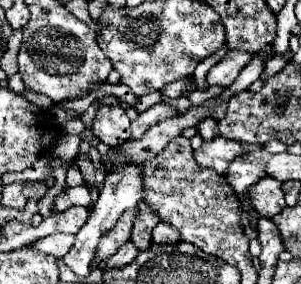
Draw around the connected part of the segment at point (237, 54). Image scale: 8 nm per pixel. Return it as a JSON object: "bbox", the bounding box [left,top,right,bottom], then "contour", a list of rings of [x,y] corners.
{"bbox":[206,50,252,86],"contour":[[[228,50],[228,54],[208,72],[206,84],[208,86],[230,86],[234,78],[240,74],[240,70],[250,62],[252,54],[246,50]]]}

